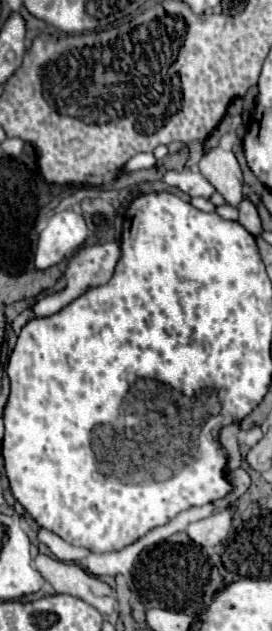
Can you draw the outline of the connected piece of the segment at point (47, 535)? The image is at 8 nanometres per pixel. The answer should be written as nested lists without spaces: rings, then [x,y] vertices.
[[[39,528],[37,540],[43,542],[55,554],[55,558],[63,560],[63,562],[81,562],[91,554],[85,548],[79,548],[79,546],[73,546],[73,544],[61,540],[57,534],[53,534],[53,532],[45,530],[45,528]]]

